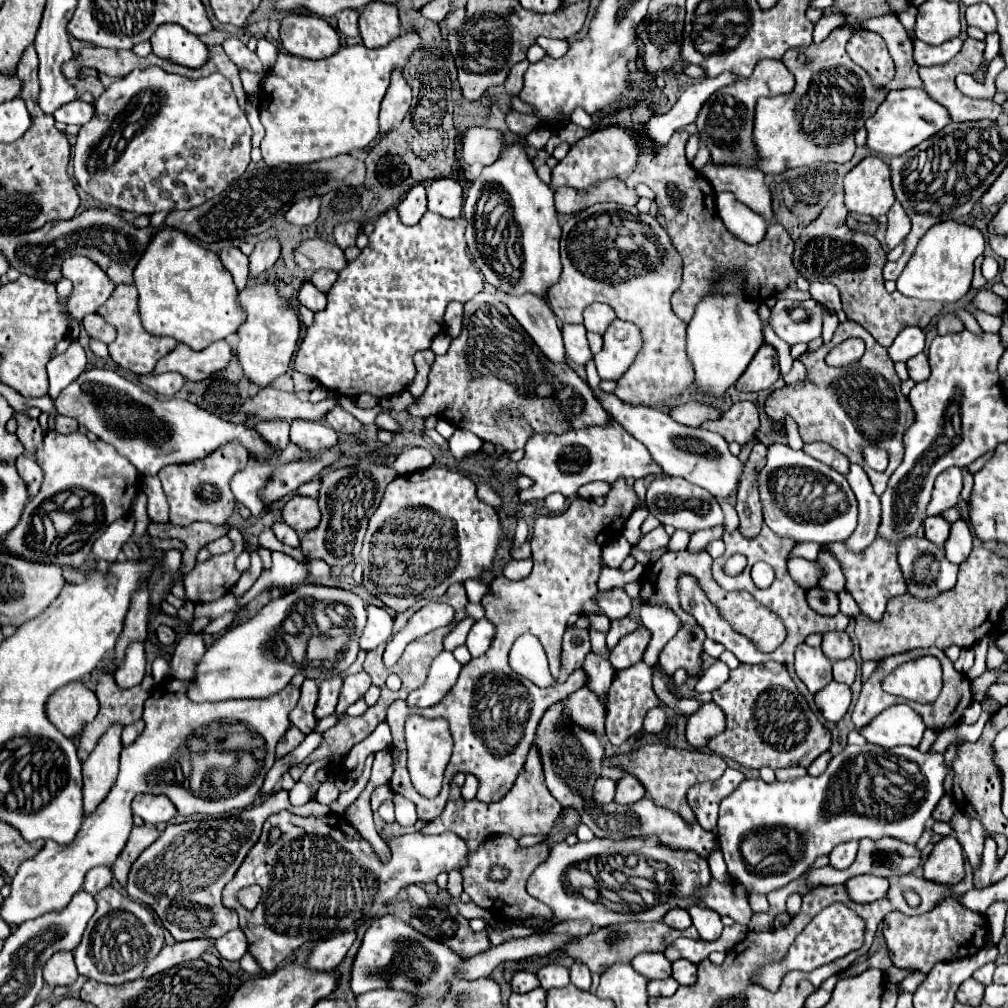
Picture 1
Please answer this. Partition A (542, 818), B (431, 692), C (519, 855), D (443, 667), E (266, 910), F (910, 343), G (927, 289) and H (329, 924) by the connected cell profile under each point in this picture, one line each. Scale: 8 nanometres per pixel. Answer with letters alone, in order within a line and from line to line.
A
B D
C
E H
F
G

